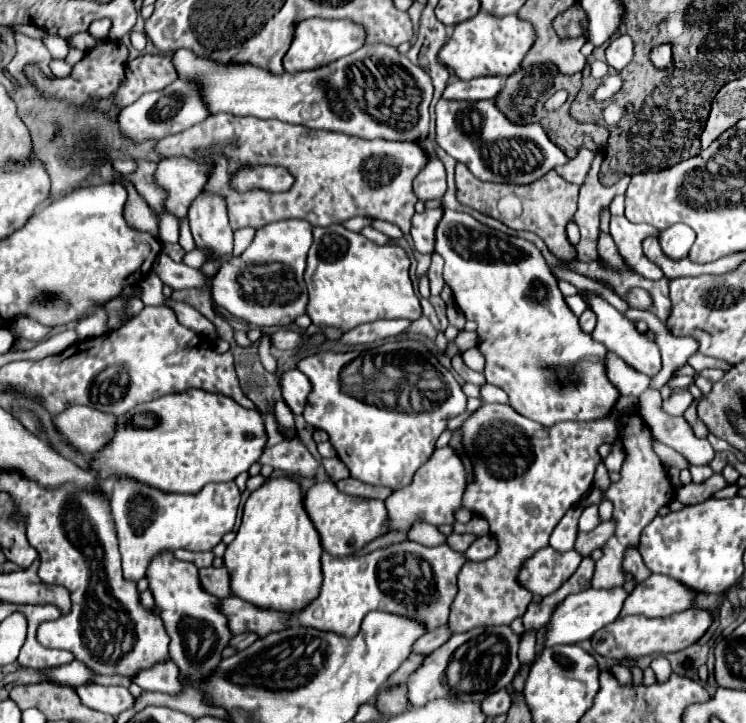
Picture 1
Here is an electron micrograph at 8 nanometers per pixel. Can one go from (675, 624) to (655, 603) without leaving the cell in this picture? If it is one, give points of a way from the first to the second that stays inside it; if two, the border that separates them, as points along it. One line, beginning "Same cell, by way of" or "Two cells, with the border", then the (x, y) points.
Two cells, with the border (619, 618), (634, 615), (641, 615), (649, 618), (669, 617), (674, 613), (685, 611), (686, 609), (692, 608), (694, 606)

